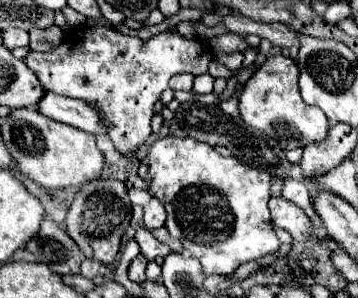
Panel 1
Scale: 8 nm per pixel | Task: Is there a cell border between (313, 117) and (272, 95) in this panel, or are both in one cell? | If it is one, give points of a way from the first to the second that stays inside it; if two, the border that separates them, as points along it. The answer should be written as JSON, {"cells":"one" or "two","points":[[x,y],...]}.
{"cells":"one","points":[[296,116]]}

